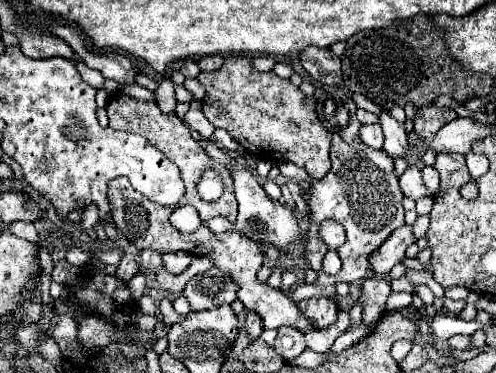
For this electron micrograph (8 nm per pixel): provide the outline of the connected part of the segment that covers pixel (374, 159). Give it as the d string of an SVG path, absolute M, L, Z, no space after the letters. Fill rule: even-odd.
M337 133L333 135L331 141L331 171L321 181L317 181L317 185L311 187L309 193L311 193L309 197L311 219L309 219L309 239L307 239L305 255L311 267L317 271L317 281L313 285L303 285L301 289L287 293L287 297L295 303L309 297L335 297L337 281L353 283L369 277L373 273L369 265L371 253L375 253L395 229L405 225L403 223L405 209L401 205L403 193L393 173L393 159L385 151L371 151L371 147L363 143L345 143ZM327 219L339 221L345 227L345 235L347 235L345 243L337 247L343 267L335 277L323 273L321 267L321 261L327 253L327 245L319 237L319 223Z

